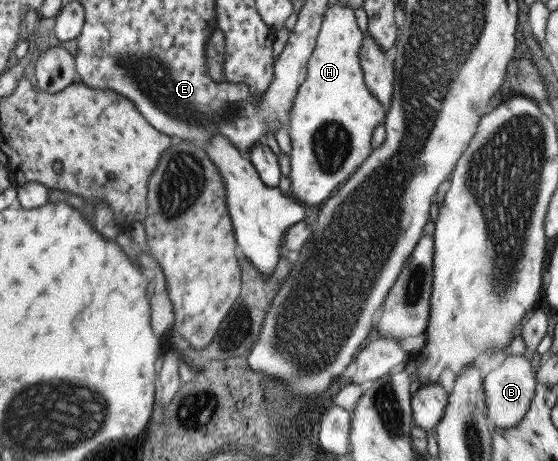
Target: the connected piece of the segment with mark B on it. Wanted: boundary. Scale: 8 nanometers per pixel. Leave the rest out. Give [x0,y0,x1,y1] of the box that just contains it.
[483,352,536,428]

